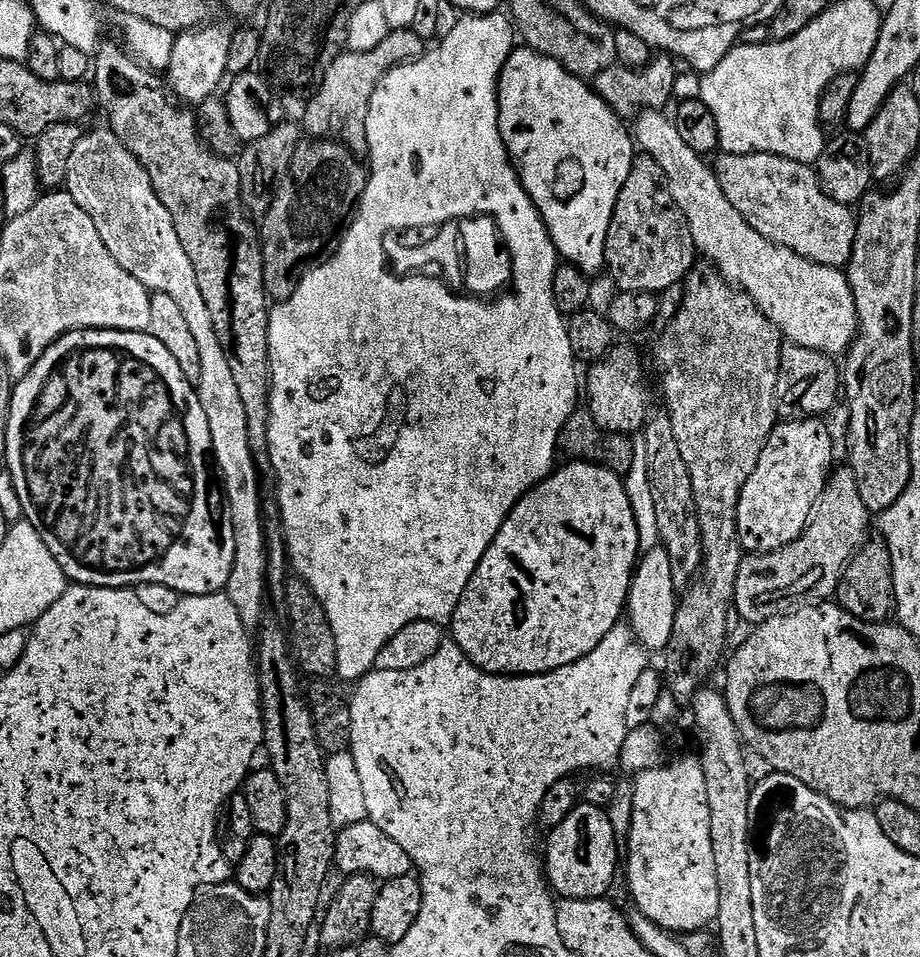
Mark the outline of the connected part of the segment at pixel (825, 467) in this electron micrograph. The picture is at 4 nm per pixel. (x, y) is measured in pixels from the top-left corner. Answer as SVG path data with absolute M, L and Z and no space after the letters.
M788 418L770 434L754 474L738 502L738 538L745 553L773 552L804 533L826 486L832 464L832 432L820 418Z

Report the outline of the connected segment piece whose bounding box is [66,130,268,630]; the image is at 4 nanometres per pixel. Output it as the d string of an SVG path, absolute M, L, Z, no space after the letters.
M111 130L103 131L104 132L89 131L86 138L80 140L78 146L74 146L74 154L70 154L70 162L68 163L66 191L72 195L74 202L78 202L78 206L82 206L82 210L86 210L86 214L90 214L90 218L94 221L94 226L98 226L98 234L102 234L102 242L106 242L106 250L110 250L110 254L114 254L114 262L118 262L118 266L122 266L122 270L126 270L126 274L138 278L138 282L142 282L142 286L147 288L149 293L166 294L170 297L182 310L182 315L184 315L187 324L190 326L190 334L198 345L198 358L202 361L202 374L198 377L198 382L195 385L196 393L202 402L202 410L206 414L206 422L210 425L210 442L212 443L214 468L218 473L219 483L222 485L222 495L224 497L228 517L230 518L230 526L234 526L234 570L230 570L226 594L230 598L230 602L234 602L234 606L238 606L238 618L242 618L242 622L249 630L256 630L261 627L262 621L265 619L263 616L264 600L266 601L268 545L264 543L264 510L262 507L262 495L260 496L260 479L262 479L262 476L256 467L256 453L253 452L250 446L250 430L246 430L246 406L242 406L242 397L238 395L238 386L234 382L234 370L230 370L230 358L226 358L226 350L222 350L222 342L218 342L218 330L214 330L214 318L210 318L210 310L206 306L206 301L202 298L202 290L198 290L198 274L194 274L194 265L190 262L190 257L186 255L186 250L182 246L182 241L178 239L178 230L174 230L174 218L170 218L170 210L166 210L166 206L162 206L158 194L154 194L154 186L150 182L150 174L146 174L146 170L140 165L138 158L134 158L134 154L130 154L130 150L126 150L126 146L111 132Z

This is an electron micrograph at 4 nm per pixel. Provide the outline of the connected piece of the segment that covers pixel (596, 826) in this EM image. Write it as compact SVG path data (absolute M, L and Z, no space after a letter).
M585 804L576 805L576 808L558 827L551 829L548 836L548 856L546 852L546 880L551 891L557 897L566 900L598 900L609 895L612 883L616 880L616 863L621 863L622 852L615 842L614 828L605 809Z

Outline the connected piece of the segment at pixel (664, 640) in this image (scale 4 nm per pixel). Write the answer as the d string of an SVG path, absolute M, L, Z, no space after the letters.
M662 546L647 549L641 555L636 572L632 575L626 609L627 623L641 646L649 650L667 649L670 634L674 634L677 603L678 589L674 586L674 578L670 574L670 554Z

